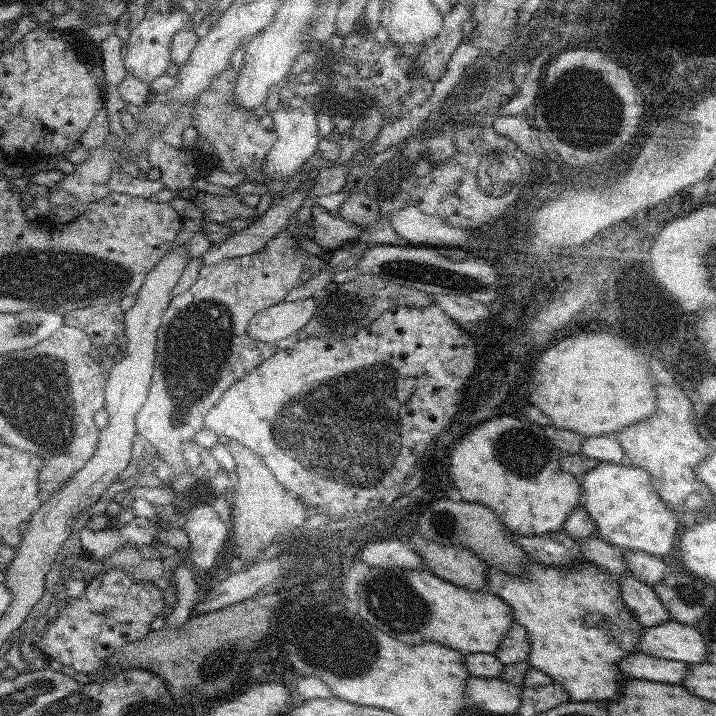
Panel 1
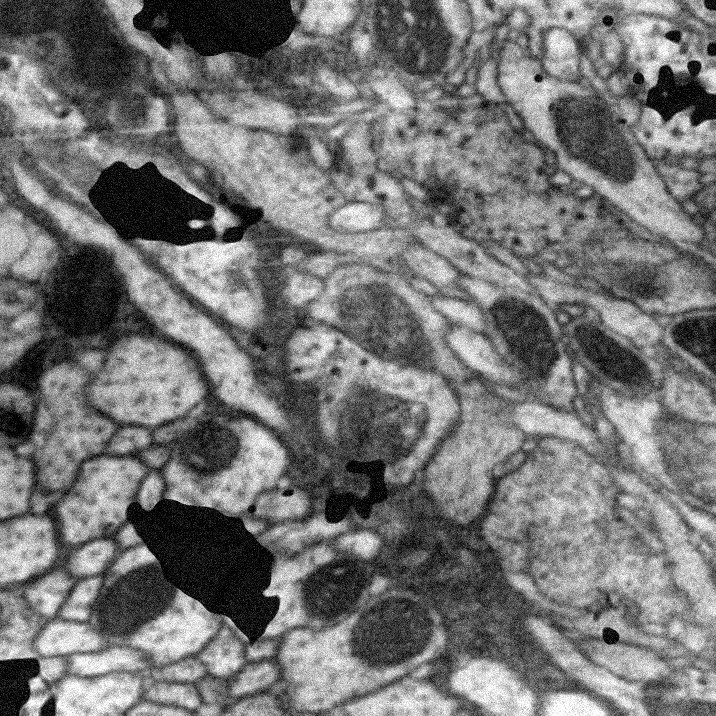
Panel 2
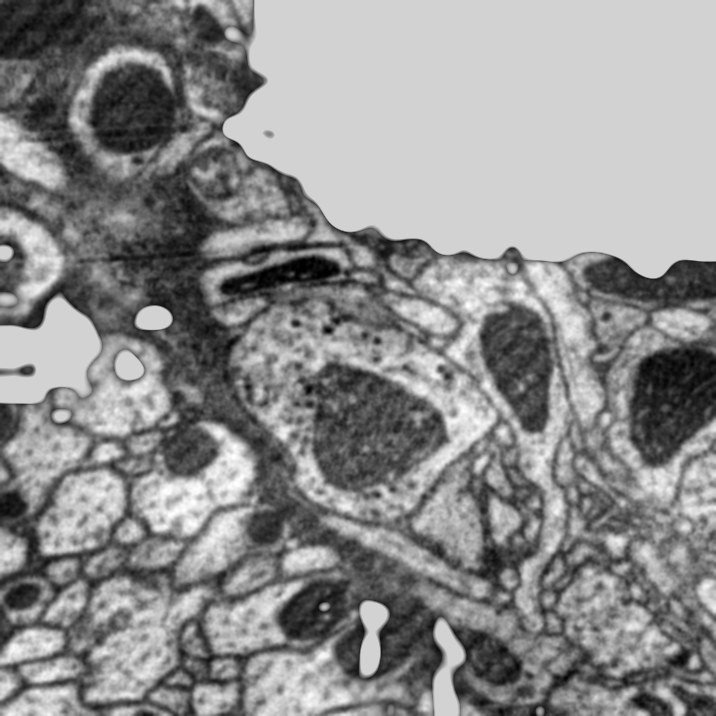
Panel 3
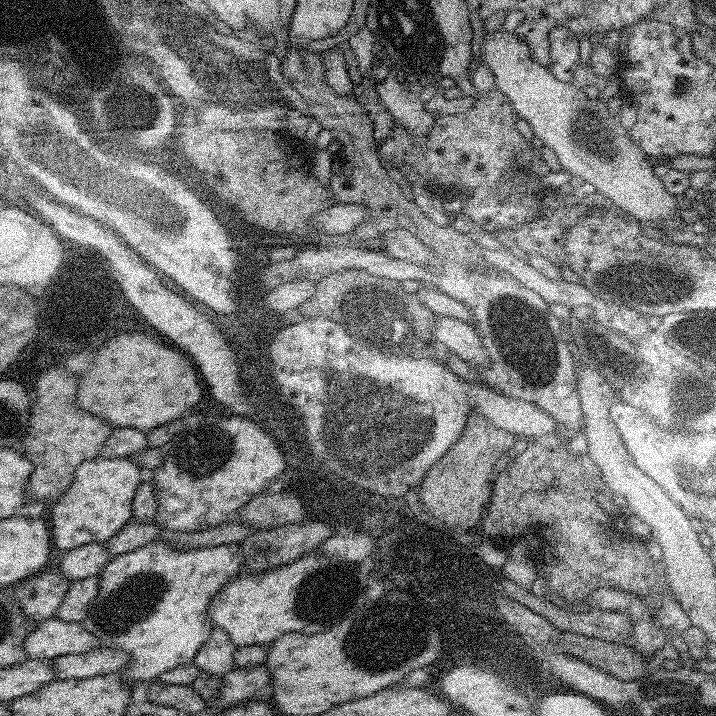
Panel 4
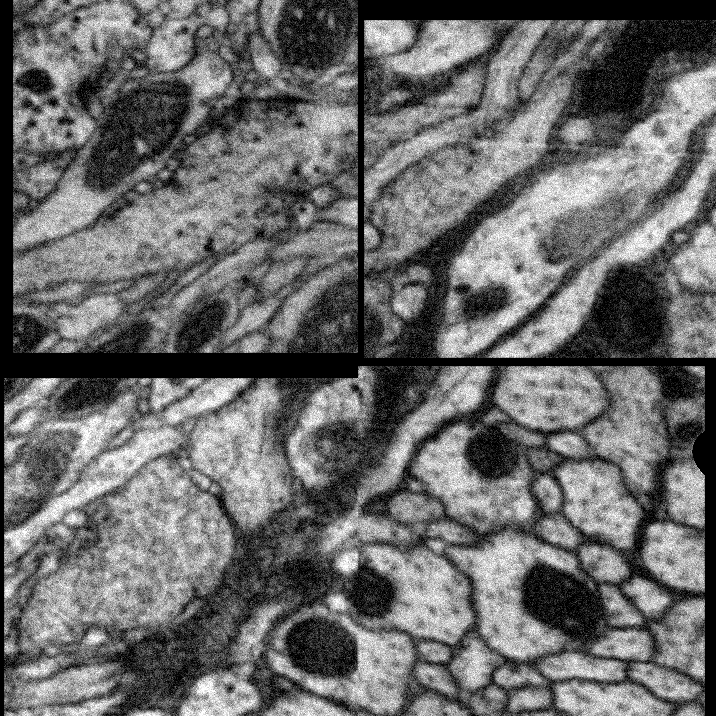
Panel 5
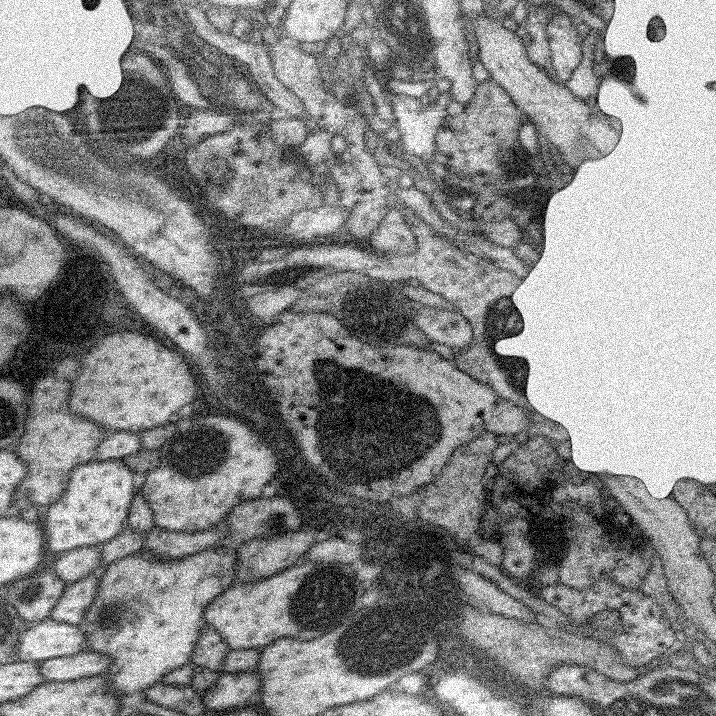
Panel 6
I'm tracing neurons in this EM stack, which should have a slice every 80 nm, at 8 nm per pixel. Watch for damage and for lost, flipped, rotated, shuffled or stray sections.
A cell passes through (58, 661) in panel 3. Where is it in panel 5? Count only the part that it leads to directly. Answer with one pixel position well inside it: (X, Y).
(575, 666)

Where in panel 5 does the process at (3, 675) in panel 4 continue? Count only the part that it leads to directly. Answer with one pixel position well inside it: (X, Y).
(671, 687)

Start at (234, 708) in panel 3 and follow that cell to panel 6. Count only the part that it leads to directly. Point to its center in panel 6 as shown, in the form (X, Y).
(232, 691)

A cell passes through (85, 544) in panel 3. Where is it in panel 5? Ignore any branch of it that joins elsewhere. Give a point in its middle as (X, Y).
(592, 499)

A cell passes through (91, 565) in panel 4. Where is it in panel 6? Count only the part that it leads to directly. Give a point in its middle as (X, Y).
(76, 565)

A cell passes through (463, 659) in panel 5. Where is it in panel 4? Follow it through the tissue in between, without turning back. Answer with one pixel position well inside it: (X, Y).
(217, 657)

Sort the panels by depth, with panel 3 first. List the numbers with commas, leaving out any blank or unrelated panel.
3, 1, 6, 4, 2, 5

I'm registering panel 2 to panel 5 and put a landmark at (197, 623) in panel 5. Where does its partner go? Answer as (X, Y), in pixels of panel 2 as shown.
(521, 603)

